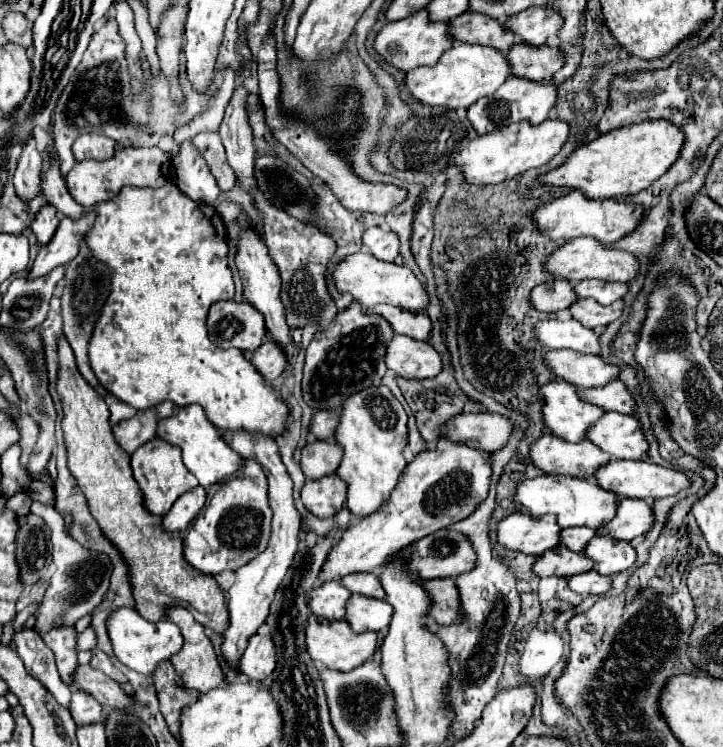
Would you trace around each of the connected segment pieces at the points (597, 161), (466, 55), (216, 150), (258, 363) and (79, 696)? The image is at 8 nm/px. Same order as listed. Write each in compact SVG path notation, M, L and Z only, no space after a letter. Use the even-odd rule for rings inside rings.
M666 119L634 123L602 133L598 139L580 145L562 167L542 175L540 181L584 191L592 199L624 199L636 195L638 191L660 179L660 175L664 175L680 157L682 145L684 131L680 131L674 123L668 123Z
M456 43L450 51L446 51L440 61L432 67L418 67L406 73L408 91L426 105L446 105L450 109L470 107L480 97L488 97L496 93L496 89L512 75L512 67L504 53L494 47L480 47L470 43Z
M198 133L198 135L192 138L192 142L200 149L200 153L204 155L212 175L218 181L218 187L222 191L232 189L234 183L236 183L236 175L234 175L230 163L226 161L224 145L220 143L218 133Z
M264 339L264 343L256 351L244 351L244 355L248 361L252 361L252 365L264 375L268 383L278 379L288 365L288 355L272 339Z
M72 689L70 713L78 725L96 723L102 719L100 703L96 703L96 699L92 699L92 695L84 695L84 691L76 691L76 689Z

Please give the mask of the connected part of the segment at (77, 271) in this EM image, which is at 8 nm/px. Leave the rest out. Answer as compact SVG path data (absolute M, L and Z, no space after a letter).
M80 243L80 253L66 265L66 277L64 277L64 289L62 289L62 319L64 319L64 335L76 355L76 365L82 373L82 377L102 393L102 397L110 397L108 391L100 389L100 381L96 379L90 363L88 363L88 343L92 337L92 327L96 325L96 319L100 319L100 311L104 307L104 299L108 297L108 283L110 283L110 271L88 251L88 245Z

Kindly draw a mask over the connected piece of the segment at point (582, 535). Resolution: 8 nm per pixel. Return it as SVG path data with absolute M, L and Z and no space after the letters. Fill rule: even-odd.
M572 527L572 529L562 529L560 533L560 541L562 545L566 545L570 551L582 553L584 547L588 545L588 541L596 537L596 531L588 529L588 527Z

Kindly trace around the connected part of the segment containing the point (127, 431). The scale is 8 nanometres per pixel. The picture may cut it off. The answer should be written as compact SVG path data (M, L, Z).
M164 401L156 407L138 411L132 419L120 421L118 425L112 427L118 445L126 453L134 453L140 445L144 445L146 441L156 437L156 423L160 423L160 419L168 419L168 415L172 415L172 411L174 411L174 403Z

